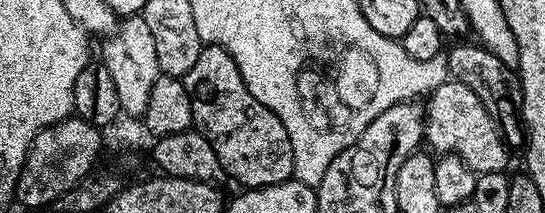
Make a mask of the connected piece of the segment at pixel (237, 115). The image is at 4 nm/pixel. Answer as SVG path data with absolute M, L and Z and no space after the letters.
M216 45L202 46L199 58L195 65L183 77L187 97L191 97L191 113L193 114L193 127L211 141L211 149L215 149L215 157L219 157L219 165L226 176L245 189L266 187L267 185L279 185L288 179L294 178L293 150L291 141L287 137L287 129L271 109L267 109L247 89L231 53L227 53L222 47Z

